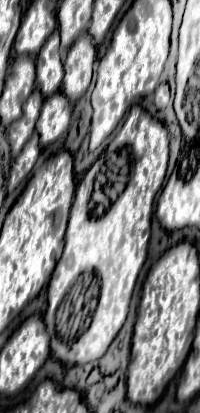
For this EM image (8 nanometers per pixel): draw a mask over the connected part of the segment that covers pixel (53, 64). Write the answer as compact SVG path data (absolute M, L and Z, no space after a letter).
M58 30L48 38L36 58L36 84L42 96L52 96L62 86L62 58L60 58L60 34Z

